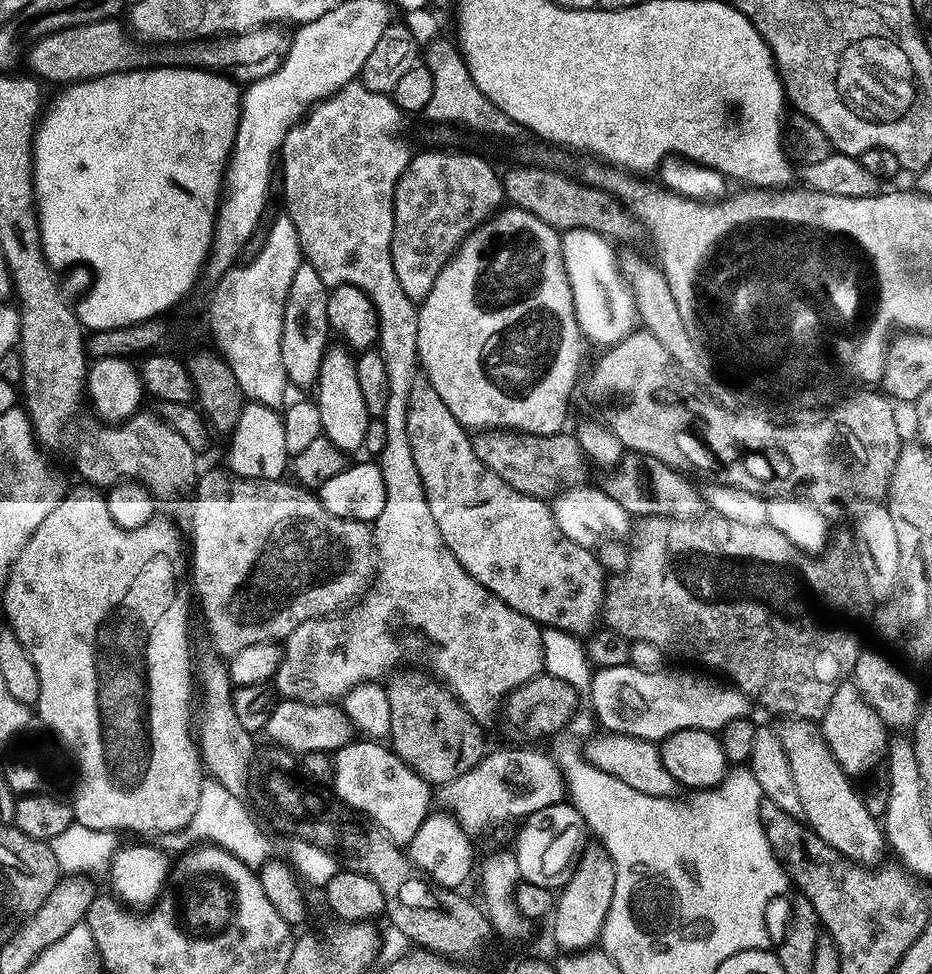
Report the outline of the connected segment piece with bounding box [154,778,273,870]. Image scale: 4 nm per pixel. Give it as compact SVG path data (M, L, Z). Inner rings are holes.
M206 778L199 792L198 809L194 812L194 818L180 832L164 832L158 836L154 842L155 847L169 854L180 854L199 847L201 842L213 844L234 854L248 868L258 870L265 861L271 859L272 844L246 806L245 801L236 798L217 780Z

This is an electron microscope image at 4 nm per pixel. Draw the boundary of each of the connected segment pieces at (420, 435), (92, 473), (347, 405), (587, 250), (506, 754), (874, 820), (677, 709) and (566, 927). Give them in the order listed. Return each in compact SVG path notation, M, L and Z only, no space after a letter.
M417 378L412 384L406 410L406 434L410 437L410 451L414 453L414 462L418 465L418 474L421 475L422 486L426 490L426 502L430 502L430 514L434 514L434 522L438 522L438 534L442 534L442 542L446 542L450 554L454 554L454 558L458 558L458 562L464 567L466 574L470 574L470 578L474 578L479 584L486 586L486 590L490 590L495 596L502 598L502 602L506 602L506 606L518 610L518 614L526 614L526 618L530 618L535 624L544 628L566 630L581 638L587 638L597 631L602 620L606 591L606 573L599 562L597 553L593 549L583 548L570 542L570 538L566 538L566 534L562 534L562 526L558 526L556 516L552 512L552 504L549 501L540 500L536 496L527 496L514 490L514 486L502 482L502 478L498 478L498 474L494 474L494 470L485 466L482 458L478 458L478 454L474 454L469 429L462 427L458 418L454 418L454 414L450 414L450 406L446 406L446 402L442 402L438 390L434 390L434 386L426 378Z
M145 410L136 412L131 419L113 423L104 428L92 428L76 448L76 468L85 485L107 490L125 480L135 480L144 485L157 501L176 496L184 487L197 479L198 452L191 448L186 438L178 434L159 415Z
M329 347L322 360L322 370L317 380L316 401L322 419L323 435L346 454L352 454L352 451L359 451L363 447L366 427L372 417L366 410L362 389L359 388L355 355L347 347L339 347Z
M570 229L562 236L562 254L570 290L574 294L580 330L589 341L603 346L617 344L631 335L638 324L633 296L621 275L618 256L604 236L588 229Z
M496 748L454 782L439 785L434 800L441 809L451 812L469 834L477 834L508 819L530 818L538 810L565 803L566 781L555 755L547 756L536 748Z
M784 718L776 728L786 750L786 762L790 762L790 774L794 774L794 786L802 802L802 816L809 828L828 844L833 853L845 860L853 860L861 866L876 866L885 859L886 841L881 821L864 805L862 797L856 793L853 781L838 766L826 738L820 732L819 723L811 720Z
M627 664L622 667L597 669L593 673L588 698L592 702L594 708L592 712L595 719L599 722L599 725L601 722L605 731L661 742L672 733L682 729L699 728L718 732L734 718L751 717L753 715L752 708L754 708L753 701L739 688L730 684L725 685L688 672L668 673L668 670L648 672L638 670L636 667Z
M589 843L584 851L580 853L576 860L576 868L569 875L568 881L566 881L563 888L559 889L556 896L556 907L550 923L552 923L552 940L561 948L559 950L561 953L571 954L585 951L593 947L601 939L606 914L610 910L610 902L614 898L615 877L614 862L608 857L608 851L599 843Z

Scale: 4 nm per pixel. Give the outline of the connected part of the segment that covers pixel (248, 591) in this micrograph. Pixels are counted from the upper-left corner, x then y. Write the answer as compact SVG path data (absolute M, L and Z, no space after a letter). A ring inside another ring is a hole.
M227 470L208 472L195 481L196 497L192 500L192 544L200 548L200 596L204 599L204 616L208 619L208 630L212 634L212 642L224 658L231 658L246 646L266 643L268 641L284 642L289 634L298 630L302 622L319 620L347 609L357 603L365 592L371 589L375 578L378 561L376 559L376 538L374 528L367 520L351 520L338 518L322 506L319 495L299 483L287 484L287 479L247 480L234 476Z

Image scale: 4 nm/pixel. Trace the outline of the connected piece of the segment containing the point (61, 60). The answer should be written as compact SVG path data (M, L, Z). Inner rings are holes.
M119 19L90 22L73 28L63 28L41 36L36 44L27 49L27 71L41 81L67 86L81 80L93 80L99 76L109 76L115 72L135 69L141 63L129 29L120 25ZM132 39L132 40L131 40ZM137 63L137 64L136 64Z

